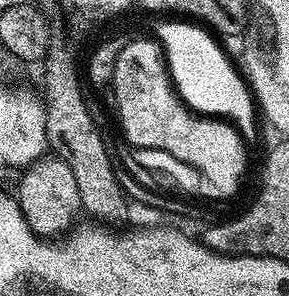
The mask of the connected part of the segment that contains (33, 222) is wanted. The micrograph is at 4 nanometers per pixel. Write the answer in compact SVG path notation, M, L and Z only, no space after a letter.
M43 158L29 165L21 176L16 199L34 235L39 238L58 238L61 232L69 233L74 219L83 215L80 189L76 186L76 177L72 175L72 166L57 158Z

